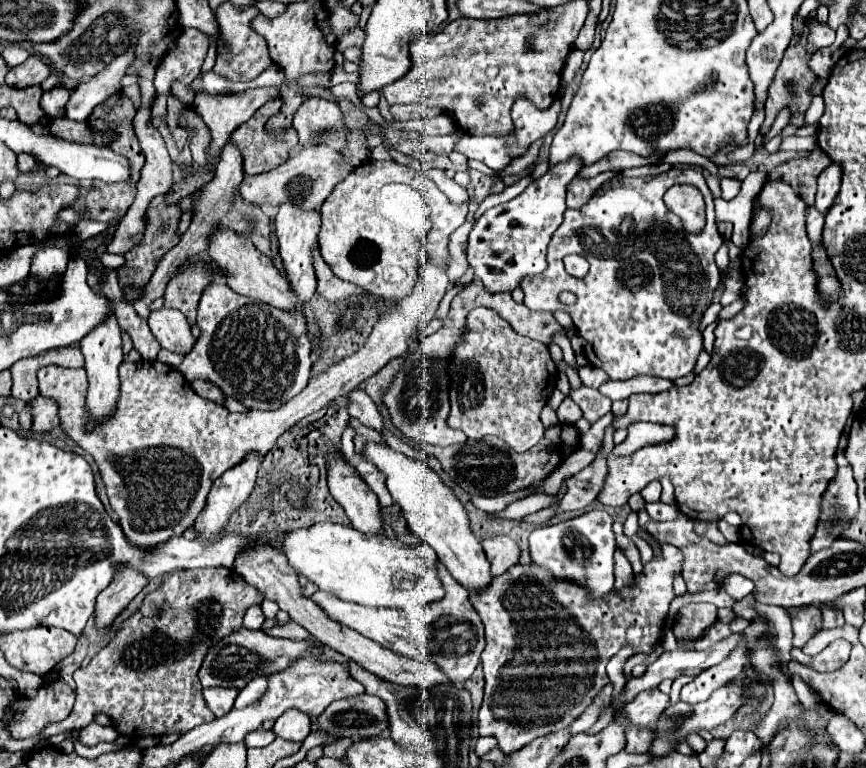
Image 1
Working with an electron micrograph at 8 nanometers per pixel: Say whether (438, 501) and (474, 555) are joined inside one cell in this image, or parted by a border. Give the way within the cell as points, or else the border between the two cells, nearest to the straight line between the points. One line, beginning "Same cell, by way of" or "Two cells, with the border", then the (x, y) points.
Same cell, by way of (452, 508), (460, 529)

